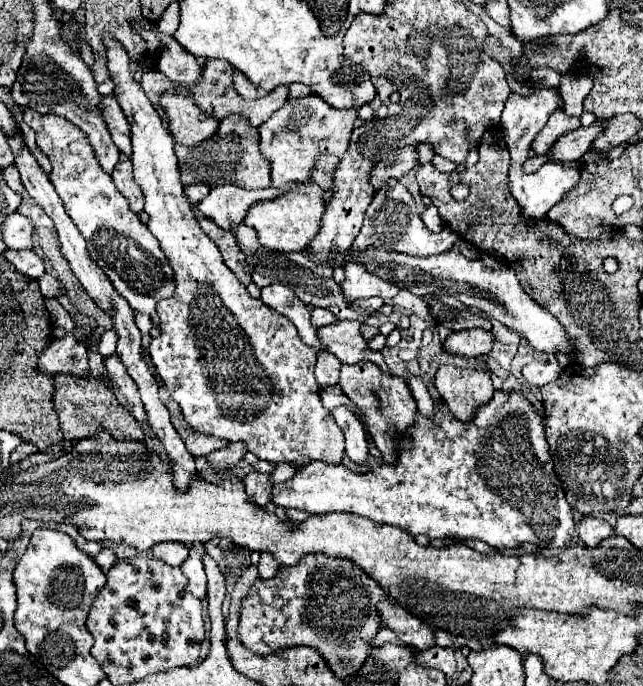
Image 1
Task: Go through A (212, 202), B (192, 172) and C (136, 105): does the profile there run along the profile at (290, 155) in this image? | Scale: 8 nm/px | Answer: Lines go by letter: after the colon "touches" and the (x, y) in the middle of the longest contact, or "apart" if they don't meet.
A: touches (285, 184)
B: touches (265, 157)
C: apart

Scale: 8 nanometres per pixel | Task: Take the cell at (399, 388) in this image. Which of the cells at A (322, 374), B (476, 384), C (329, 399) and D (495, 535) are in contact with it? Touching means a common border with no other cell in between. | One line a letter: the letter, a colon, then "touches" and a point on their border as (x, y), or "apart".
A: touches (339, 373)
B: apart
C: touches (344, 393)
D: touches (396, 438)

